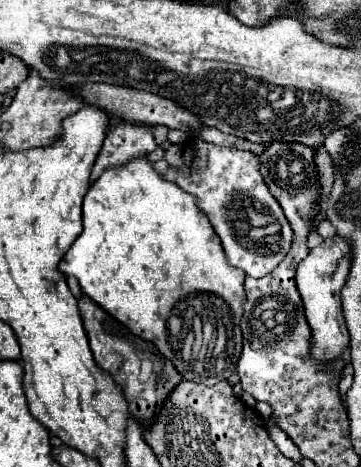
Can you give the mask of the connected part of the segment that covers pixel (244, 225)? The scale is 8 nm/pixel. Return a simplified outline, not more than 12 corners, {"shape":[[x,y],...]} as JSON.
{"shape":[[192,138],[164,178],[198,198],[226,260],[254,278],[292,228],[258,156]]}

